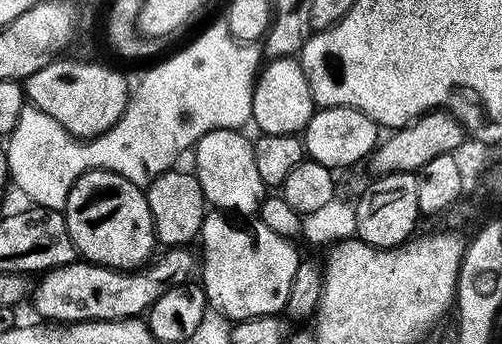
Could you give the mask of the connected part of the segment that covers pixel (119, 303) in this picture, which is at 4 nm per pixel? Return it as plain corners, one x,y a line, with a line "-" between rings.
167,247
154,259
147,262
141,269
124,271
122,269
110,269
104,265
94,265
92,261
77,259
65,267
49,269
38,278
33,289
33,301
35,297
35,309
40,313
42,320
47,323
74,323
76,321
129,321
139,319
148,312
154,302
161,295
176,288
178,285
186,285
197,273
197,257
191,254
187,247

